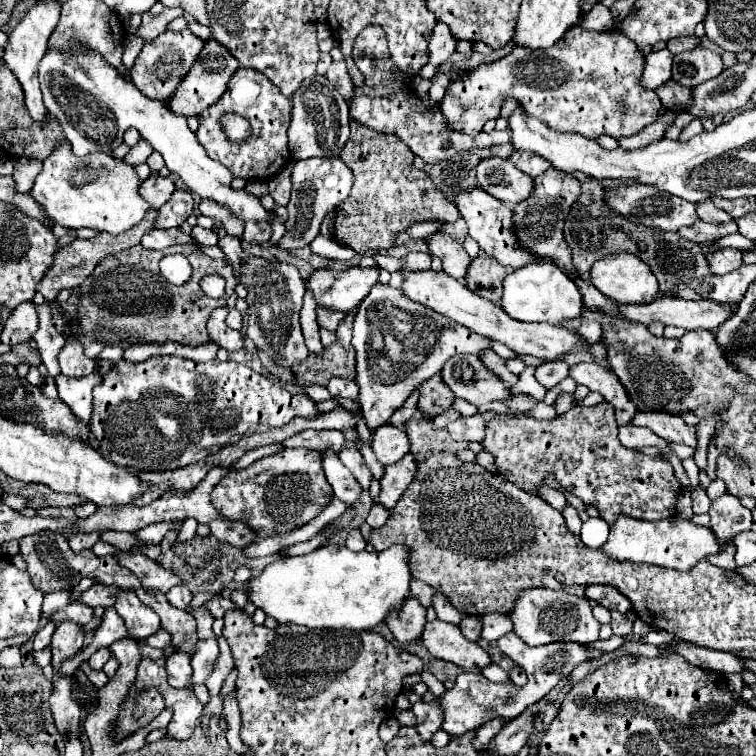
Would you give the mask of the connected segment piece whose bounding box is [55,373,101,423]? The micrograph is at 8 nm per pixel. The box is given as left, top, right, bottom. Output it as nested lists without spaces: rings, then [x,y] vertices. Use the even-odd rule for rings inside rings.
[[[91,373],[79,379],[73,377],[65,377],[65,375],[57,375],[55,383],[59,387],[59,399],[63,403],[67,403],[71,407],[71,411],[85,423],[89,423],[91,413],[93,413],[93,405],[91,405],[91,391],[99,385],[101,375],[99,373]]]

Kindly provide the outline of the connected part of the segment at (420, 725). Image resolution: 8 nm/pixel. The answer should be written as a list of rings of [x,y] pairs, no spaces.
[[[429,701],[429,703],[415,703],[411,707],[411,711],[417,717],[417,733],[419,737],[423,737],[423,741],[429,741],[433,737],[433,733],[441,727],[443,721],[443,713],[437,705],[437,701]]]

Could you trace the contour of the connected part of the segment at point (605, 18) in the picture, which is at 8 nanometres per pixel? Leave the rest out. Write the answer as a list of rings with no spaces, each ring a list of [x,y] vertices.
[[[595,3],[591,11],[581,17],[579,25],[589,31],[609,31],[615,25],[615,19],[609,7],[605,7],[603,3]]]

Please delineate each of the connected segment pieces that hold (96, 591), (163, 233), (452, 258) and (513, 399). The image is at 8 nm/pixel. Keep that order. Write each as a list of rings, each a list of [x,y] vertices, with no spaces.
[[[93,585],[79,595],[79,601],[89,607],[111,607],[115,603],[117,589],[113,585]]]
[[[177,227],[175,229],[153,229],[143,235],[141,245],[147,249],[159,249],[163,251],[169,245],[197,245],[195,239],[187,233],[181,233]]]
[[[435,233],[427,239],[431,255],[437,255],[443,261],[443,271],[455,277],[459,283],[467,283],[467,265],[471,257],[465,253],[463,245],[451,239],[447,233]]]
[[[511,393],[509,397],[507,397],[507,401],[503,401],[513,413],[527,413],[527,411],[531,411],[531,409],[535,409],[537,407],[537,399],[535,397],[531,397],[531,395],[527,395],[527,393]]]

